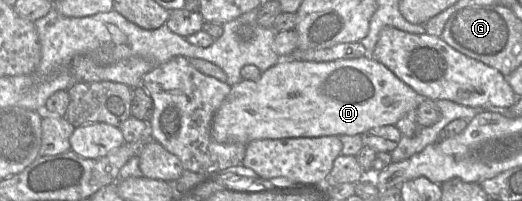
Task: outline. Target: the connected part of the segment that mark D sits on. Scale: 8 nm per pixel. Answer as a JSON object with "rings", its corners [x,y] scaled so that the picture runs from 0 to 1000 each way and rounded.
{"rings":[[[697,279],[678,294],[649,294],[628,308],[602,308],[563,299],[557,289],[542,289],[529,323],[502,358],[500,383],[490,398],[466,393],[458,413],[443,428],[443,453],[433,483],[418,552],[414,557],[404,627],[406,687],[425,716],[467,716],[475,721],[487,697],[500,692],[540,692],[569,682],[615,682],[630,672],[693,672],[701,652],[738,622],[759,622],[759,612],[776,577],[784,552],[797,547],[814,483],[801,468],[793,443],[782,428],[766,388],[762,388],[738,323],[724,308],[711,279]]]}

